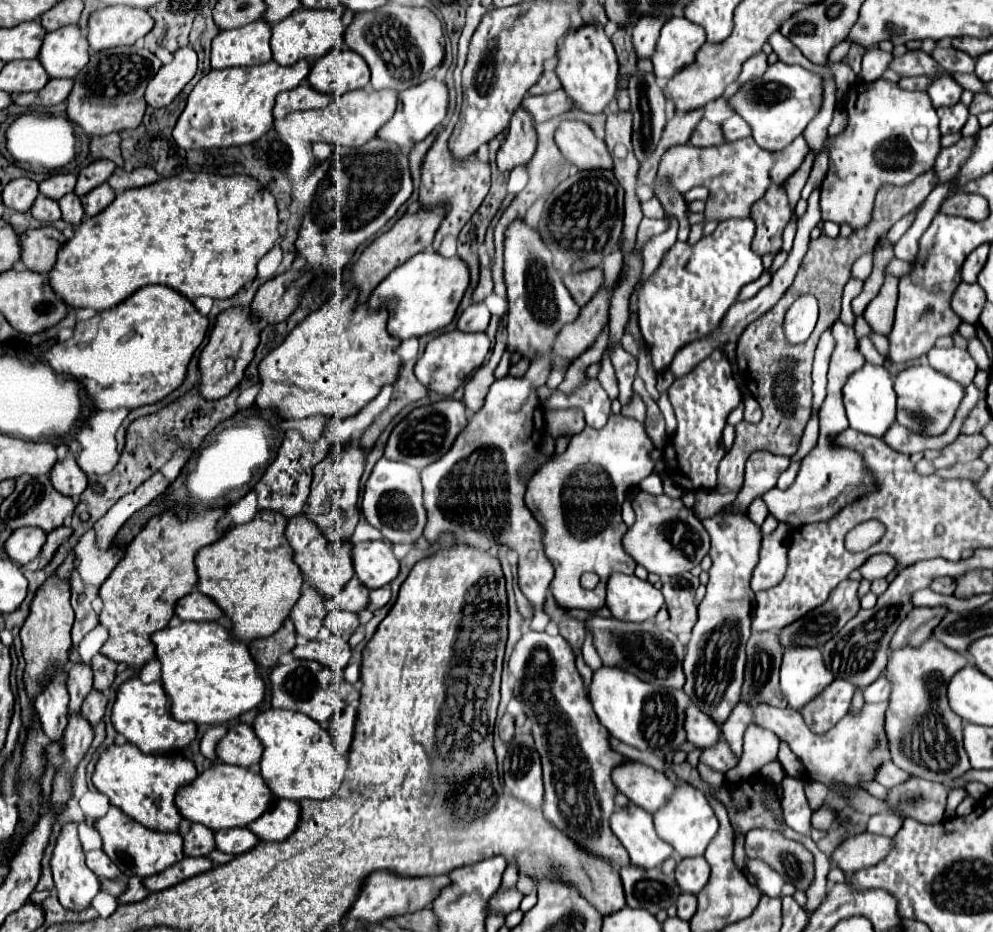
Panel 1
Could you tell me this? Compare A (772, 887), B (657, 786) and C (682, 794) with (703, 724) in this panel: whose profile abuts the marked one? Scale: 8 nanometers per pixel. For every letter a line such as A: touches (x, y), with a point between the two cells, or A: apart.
A: apart
B: apart
C: apart

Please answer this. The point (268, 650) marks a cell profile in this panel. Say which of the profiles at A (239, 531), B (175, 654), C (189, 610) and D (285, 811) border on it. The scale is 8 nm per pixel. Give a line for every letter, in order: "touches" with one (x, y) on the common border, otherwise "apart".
A: touches (270, 633)
B: touches (251, 656)
C: apart
D: apart

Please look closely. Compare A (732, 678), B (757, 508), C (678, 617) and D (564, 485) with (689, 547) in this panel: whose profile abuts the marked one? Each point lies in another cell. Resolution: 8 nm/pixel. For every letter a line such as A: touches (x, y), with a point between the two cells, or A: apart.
A: touches (709, 536)
B: apart
C: touches (676, 575)
D: touches (625, 550)

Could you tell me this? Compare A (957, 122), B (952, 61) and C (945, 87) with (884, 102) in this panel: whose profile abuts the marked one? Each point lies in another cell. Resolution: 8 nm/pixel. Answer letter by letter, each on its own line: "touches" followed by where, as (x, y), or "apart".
A: touches (938, 122)
B: apart
C: touches (930, 100)

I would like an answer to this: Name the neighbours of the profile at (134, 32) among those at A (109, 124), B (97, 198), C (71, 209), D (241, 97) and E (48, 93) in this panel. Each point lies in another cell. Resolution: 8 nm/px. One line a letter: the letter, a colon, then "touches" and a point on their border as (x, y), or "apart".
A: touches (113, 47)
B: apart
C: apart
D: apart
E: apart

